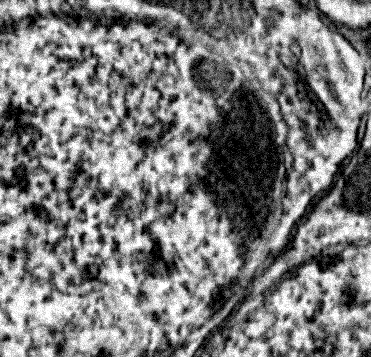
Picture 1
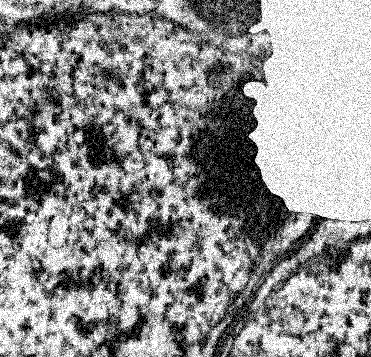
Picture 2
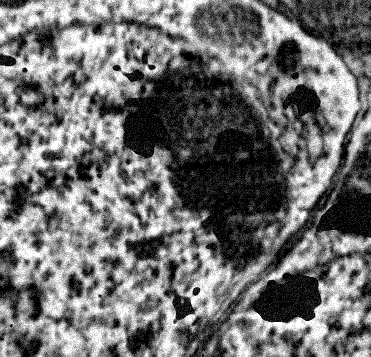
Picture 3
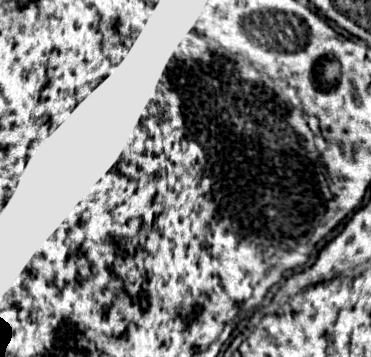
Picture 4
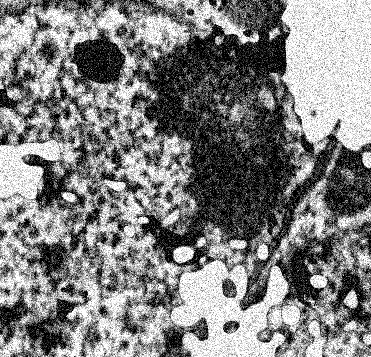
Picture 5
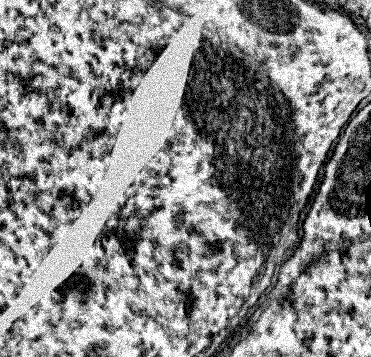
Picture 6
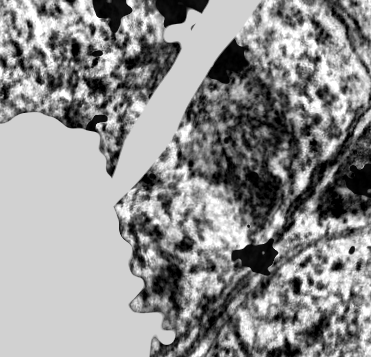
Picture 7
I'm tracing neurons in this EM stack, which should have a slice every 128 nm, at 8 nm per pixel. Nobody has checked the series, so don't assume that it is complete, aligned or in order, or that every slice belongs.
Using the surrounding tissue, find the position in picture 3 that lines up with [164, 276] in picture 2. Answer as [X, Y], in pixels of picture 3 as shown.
[145, 296]

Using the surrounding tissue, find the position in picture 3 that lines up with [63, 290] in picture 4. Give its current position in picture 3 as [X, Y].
[27, 303]

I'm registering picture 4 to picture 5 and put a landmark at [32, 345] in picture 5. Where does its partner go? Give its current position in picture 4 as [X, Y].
[64, 346]

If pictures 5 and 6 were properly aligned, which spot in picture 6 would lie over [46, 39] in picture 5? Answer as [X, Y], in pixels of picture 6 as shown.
[23, 18]

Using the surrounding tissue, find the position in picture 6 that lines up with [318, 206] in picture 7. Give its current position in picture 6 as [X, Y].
[325, 209]

